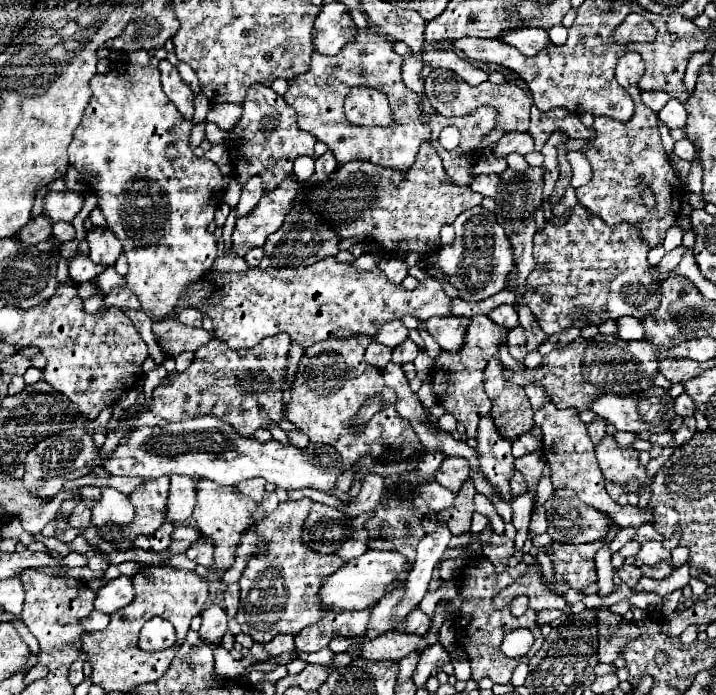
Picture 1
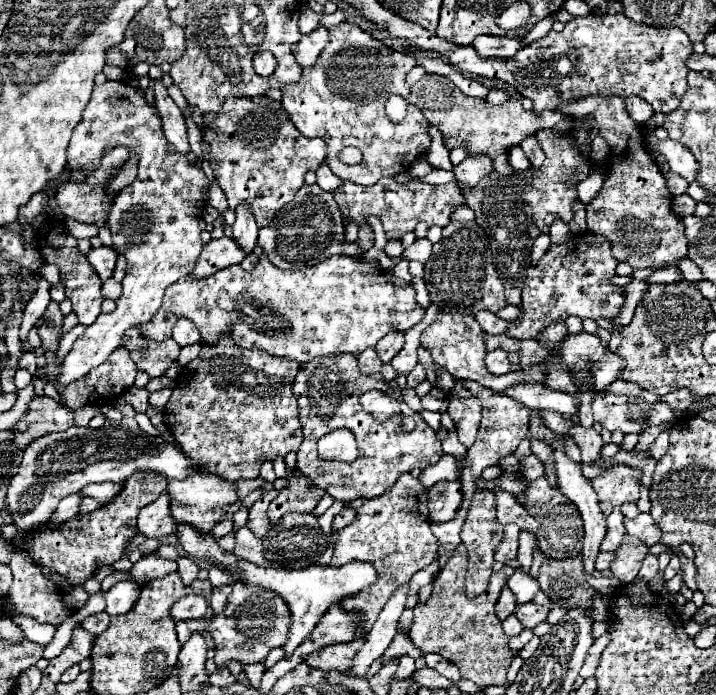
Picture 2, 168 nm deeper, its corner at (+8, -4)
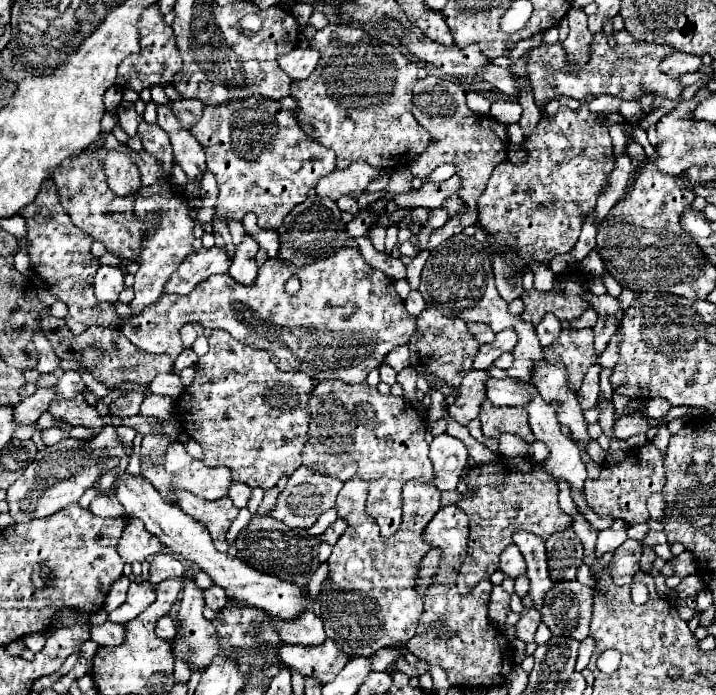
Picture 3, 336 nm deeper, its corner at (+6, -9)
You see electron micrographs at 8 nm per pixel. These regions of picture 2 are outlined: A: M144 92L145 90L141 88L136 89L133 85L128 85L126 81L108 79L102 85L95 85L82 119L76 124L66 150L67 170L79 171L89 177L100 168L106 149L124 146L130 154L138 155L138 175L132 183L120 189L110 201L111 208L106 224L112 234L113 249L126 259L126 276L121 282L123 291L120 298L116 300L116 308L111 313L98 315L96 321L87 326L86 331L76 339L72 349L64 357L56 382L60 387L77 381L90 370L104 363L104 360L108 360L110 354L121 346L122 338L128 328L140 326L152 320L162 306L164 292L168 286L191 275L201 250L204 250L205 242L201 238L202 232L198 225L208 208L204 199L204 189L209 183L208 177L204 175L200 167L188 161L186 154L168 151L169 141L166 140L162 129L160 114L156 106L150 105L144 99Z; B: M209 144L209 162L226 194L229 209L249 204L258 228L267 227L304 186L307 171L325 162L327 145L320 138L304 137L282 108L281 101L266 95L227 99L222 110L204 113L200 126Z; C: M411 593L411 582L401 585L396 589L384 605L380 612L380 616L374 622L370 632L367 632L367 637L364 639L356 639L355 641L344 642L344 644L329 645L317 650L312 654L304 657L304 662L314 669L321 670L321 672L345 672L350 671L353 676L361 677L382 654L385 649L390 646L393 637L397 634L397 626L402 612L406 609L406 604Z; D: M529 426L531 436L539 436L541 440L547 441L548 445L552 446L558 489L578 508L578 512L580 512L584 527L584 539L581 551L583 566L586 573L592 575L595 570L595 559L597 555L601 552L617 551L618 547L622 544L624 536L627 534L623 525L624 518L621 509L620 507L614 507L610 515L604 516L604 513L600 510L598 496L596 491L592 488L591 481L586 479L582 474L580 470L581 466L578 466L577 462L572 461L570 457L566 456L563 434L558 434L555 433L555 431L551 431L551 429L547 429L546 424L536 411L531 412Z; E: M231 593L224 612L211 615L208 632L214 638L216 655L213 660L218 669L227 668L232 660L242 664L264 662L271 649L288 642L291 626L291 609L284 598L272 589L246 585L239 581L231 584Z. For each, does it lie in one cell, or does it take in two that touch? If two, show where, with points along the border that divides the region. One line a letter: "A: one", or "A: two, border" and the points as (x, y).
A: one
B: one
C: two, border (364, 639), (359, 650), (352, 658), (352, 666), (349, 670)
D: two, border (607, 516), (605, 519), (605, 535), (599, 544), (600, 552)
E: one

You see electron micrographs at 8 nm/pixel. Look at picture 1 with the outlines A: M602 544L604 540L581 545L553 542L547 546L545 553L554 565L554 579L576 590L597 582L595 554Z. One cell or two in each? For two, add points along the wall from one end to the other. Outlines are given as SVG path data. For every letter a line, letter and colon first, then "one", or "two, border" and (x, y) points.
A: one

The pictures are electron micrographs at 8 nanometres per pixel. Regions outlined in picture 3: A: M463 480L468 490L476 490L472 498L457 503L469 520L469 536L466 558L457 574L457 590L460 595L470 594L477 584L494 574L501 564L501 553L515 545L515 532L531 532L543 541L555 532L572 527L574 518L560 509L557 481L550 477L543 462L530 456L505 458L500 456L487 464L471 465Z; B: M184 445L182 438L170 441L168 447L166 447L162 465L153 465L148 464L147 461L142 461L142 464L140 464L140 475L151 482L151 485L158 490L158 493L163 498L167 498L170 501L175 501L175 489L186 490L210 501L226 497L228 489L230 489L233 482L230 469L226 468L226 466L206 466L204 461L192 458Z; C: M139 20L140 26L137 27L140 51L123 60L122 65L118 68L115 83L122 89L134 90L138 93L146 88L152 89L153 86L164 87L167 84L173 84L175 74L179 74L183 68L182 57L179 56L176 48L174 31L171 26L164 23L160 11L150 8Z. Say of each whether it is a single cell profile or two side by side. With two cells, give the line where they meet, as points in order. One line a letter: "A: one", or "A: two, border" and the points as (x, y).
A: one
B: one
C: one

